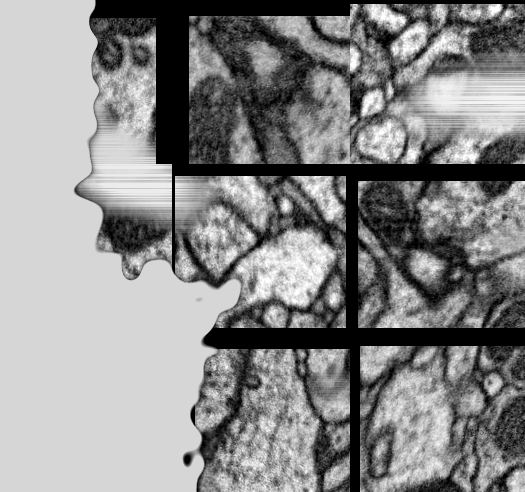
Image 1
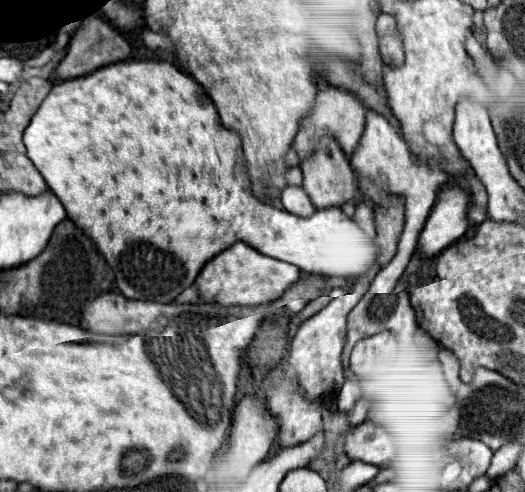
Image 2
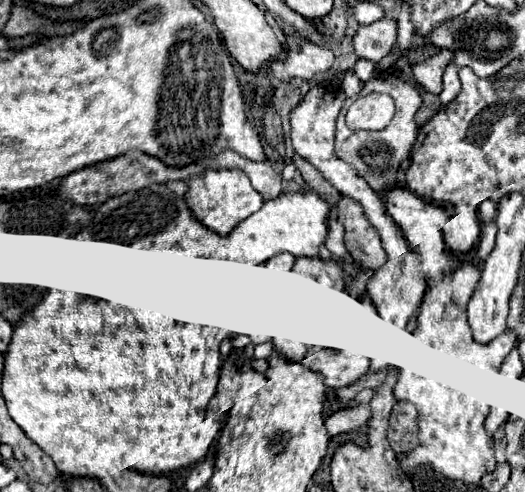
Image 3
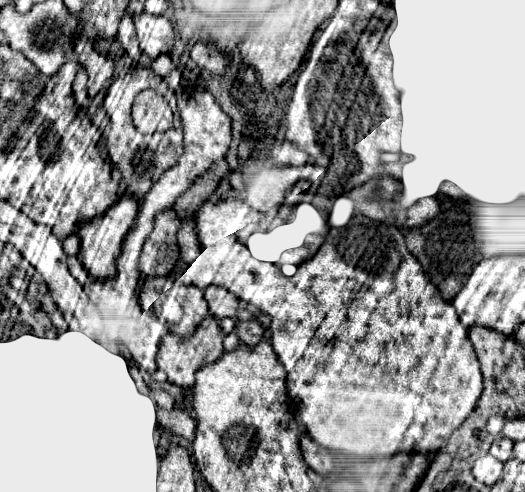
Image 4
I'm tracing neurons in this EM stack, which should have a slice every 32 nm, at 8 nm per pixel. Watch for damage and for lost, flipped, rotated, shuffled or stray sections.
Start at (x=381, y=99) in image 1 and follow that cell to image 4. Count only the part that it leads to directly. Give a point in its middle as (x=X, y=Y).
(x=173, y=81)

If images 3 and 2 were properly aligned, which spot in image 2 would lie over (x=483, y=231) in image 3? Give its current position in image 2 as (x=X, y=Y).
(x=474, y=197)

